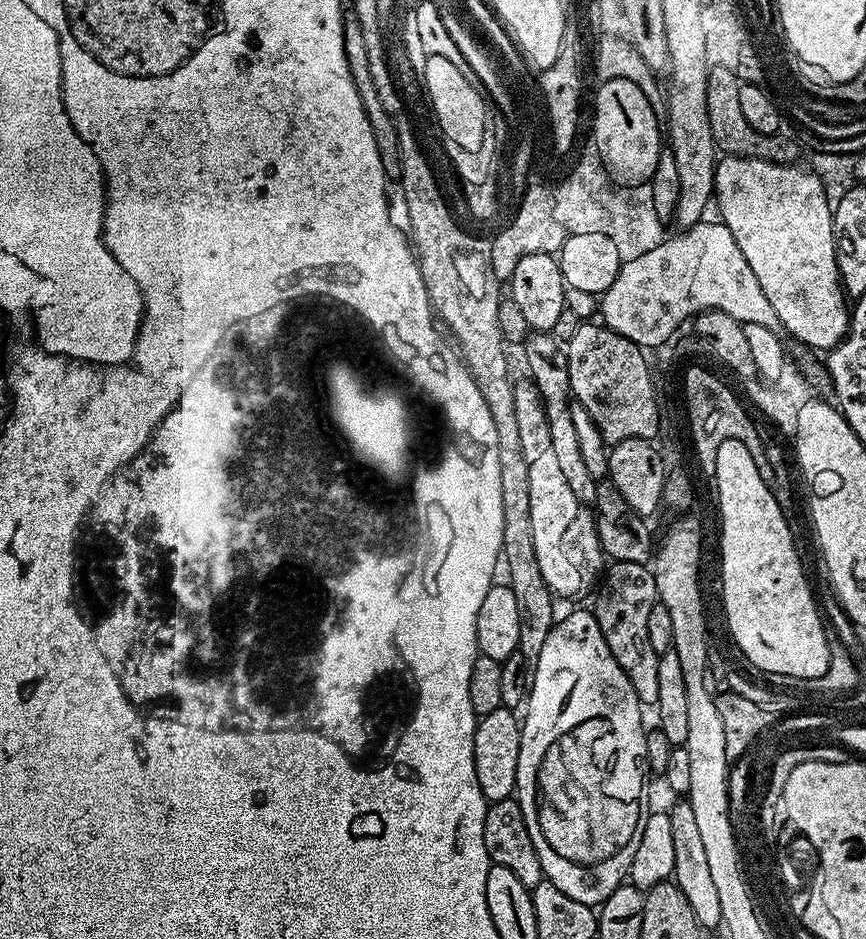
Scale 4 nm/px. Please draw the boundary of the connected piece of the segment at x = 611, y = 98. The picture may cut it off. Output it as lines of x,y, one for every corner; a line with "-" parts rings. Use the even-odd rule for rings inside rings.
608,78
596,92
596,117
592,120
591,139
596,141
601,160
605,164
609,178
622,187
636,187
651,181
654,170
658,166
658,158
662,151
660,145
660,134
662,138
662,124
657,121
652,124
652,119
657,117
654,110
650,110
650,102
646,102
646,94
634,86
632,80
621,80
619,78

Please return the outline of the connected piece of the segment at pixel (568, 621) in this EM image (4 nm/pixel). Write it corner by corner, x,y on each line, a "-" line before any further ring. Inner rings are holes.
595,611
568,612
563,616
564,613
553,623
550,634
546,634
542,654
538,654
530,672
530,687
520,726
518,774
514,798
520,804
522,818
526,818
526,830
530,830
530,842
534,842
534,850
538,850
538,862
542,862
545,880
558,886
562,894
574,898
574,902
599,906
606,898
610,898
610,894
614,894
614,890
618,890
620,885
625,883
627,870
634,862
634,853
638,851
638,842
642,842
642,830
646,830
650,812
648,800
644,797
644,783
647,782
648,776
650,777
648,761
644,759
646,722
640,717
642,705
634,694
634,686
630,686
630,678
622,674
622,666
614,662
614,654
610,654
610,646
606,646
606,638
602,638
602,630
596,621

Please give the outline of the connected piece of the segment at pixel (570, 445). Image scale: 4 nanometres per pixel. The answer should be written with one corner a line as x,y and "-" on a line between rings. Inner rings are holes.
533,331
531,335
529,335
530,338
528,341
524,344
524,356
526,359
528,359
528,372
527,375
531,377
531,379
534,381
537,390
540,392
540,397
543,400
543,406
545,410
545,418
549,424
549,430
550,430
550,438
553,440
554,449
555,449
555,456
558,457
559,461
559,469
562,470
562,475
564,478
566,478
566,483
568,486
570,486
570,490
573,491
573,494
577,496
577,498
580,500
581,505
588,506
593,503
596,499
596,485
598,483
597,477
594,477
590,474
590,470
586,470
586,458
582,458
582,446
578,446
578,430
574,430
574,418
572,417
572,404
570,401
573,399
572,395
572,387
570,386
570,378
568,377
568,361
567,359
562,358
562,344
555,339
551,334
547,332
537,332

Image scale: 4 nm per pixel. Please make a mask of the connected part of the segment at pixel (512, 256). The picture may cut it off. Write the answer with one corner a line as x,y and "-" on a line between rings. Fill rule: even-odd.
529,186
519,197
518,202
520,202
520,209
517,210
516,217
490,240
488,257
492,275
500,282
511,281
514,266
518,266
518,262
522,262
526,254
556,254
564,244
566,231
562,222
556,217
551,191
539,192
535,186

